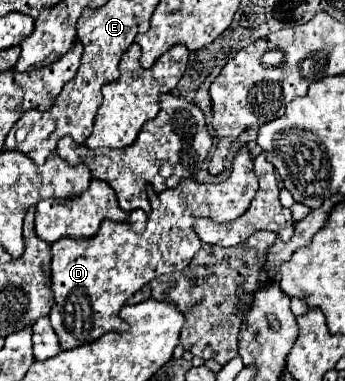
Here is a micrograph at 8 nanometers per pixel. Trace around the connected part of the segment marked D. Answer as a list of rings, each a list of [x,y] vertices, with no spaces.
[[[242,146],[234,160],[230,176],[220,184],[202,184],[194,178],[184,178],[176,188],[160,194],[152,186],[146,188],[152,204],[150,214],[134,210],[124,222],[104,220],[92,238],[62,238],[52,244],[52,290],[54,306],[50,312],[52,328],[60,338],[62,350],[70,350],[94,342],[106,332],[124,332],[128,324],[118,316],[126,300],[150,280],[172,274],[186,264],[200,250],[200,240],[192,222],[208,216],[216,222],[228,222],[242,216],[258,192],[254,176],[254,160],[248,146]]]

